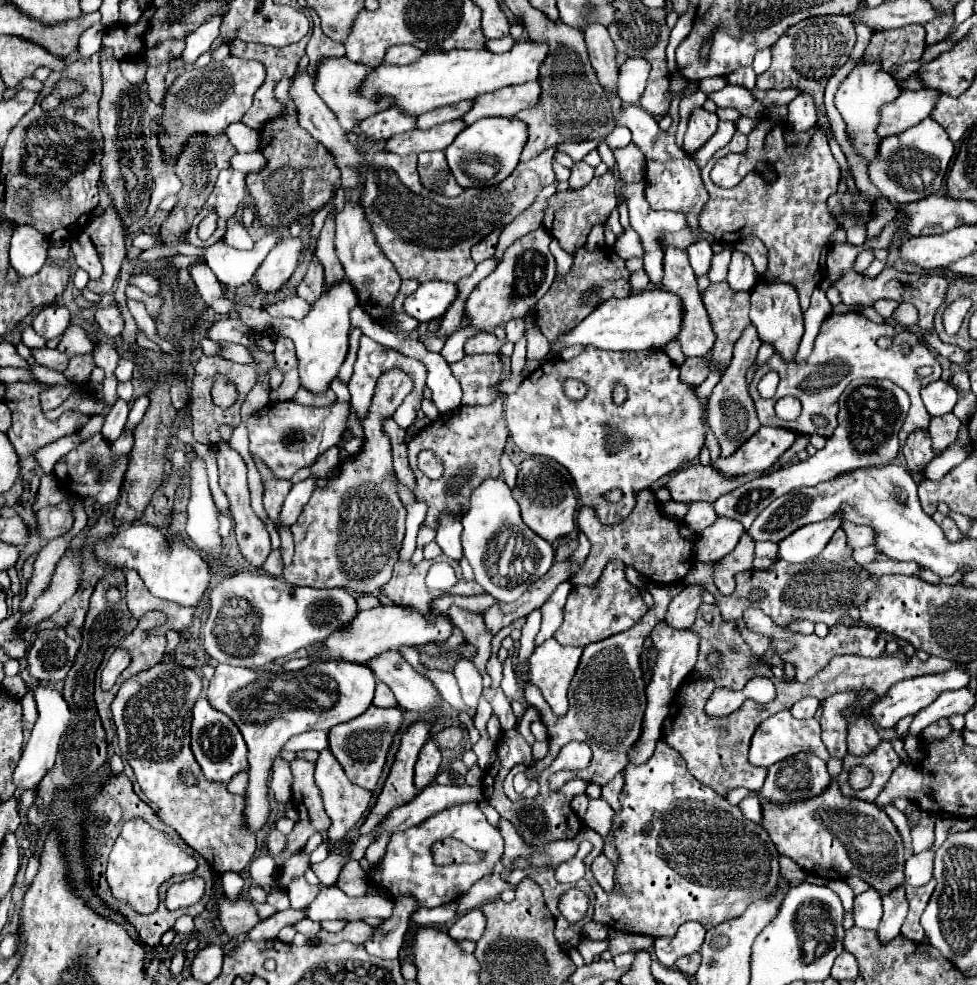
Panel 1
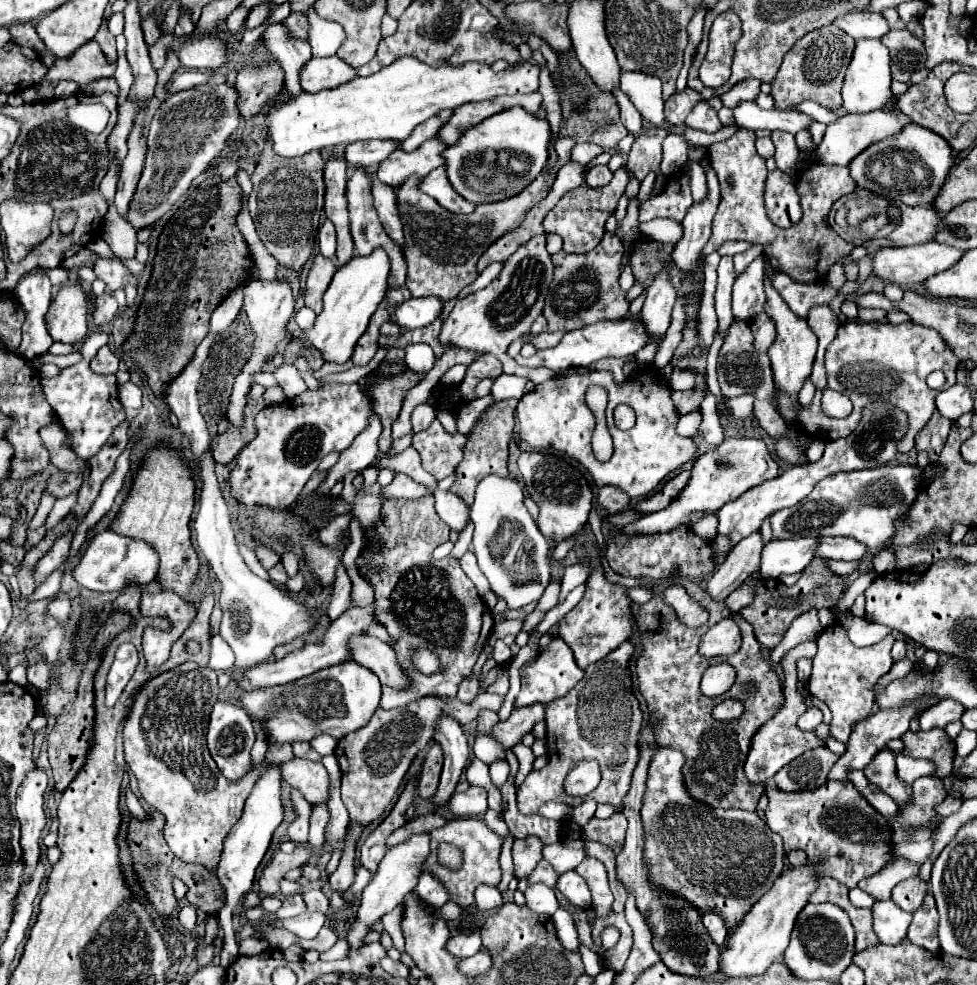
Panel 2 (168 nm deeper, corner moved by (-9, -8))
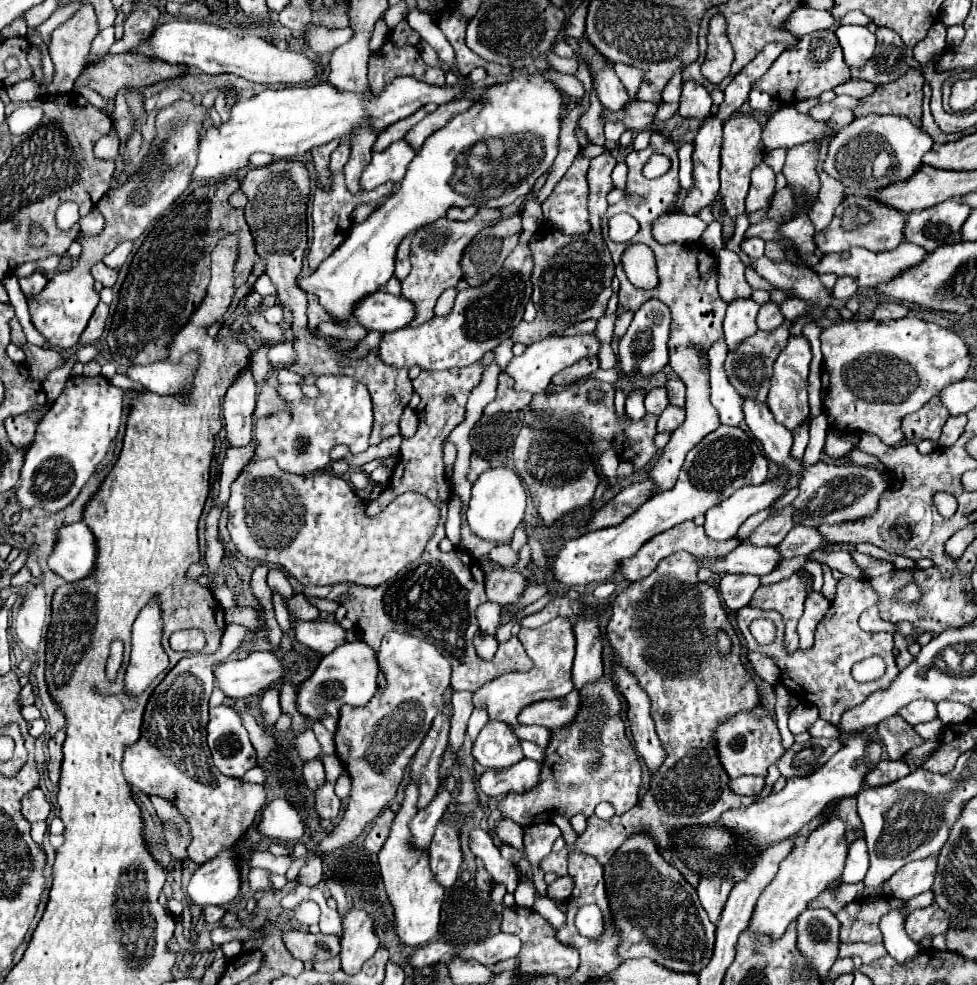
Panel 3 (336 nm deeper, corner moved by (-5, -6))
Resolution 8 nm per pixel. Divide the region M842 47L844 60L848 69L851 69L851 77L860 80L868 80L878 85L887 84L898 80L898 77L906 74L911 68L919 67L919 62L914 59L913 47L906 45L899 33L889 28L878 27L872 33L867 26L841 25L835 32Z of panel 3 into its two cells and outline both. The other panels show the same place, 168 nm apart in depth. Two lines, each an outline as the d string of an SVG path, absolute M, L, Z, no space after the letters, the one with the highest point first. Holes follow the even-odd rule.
M841 25L835 36L842 47L848 69L861 69L874 56L877 38L867 26Z
M878 27L875 30L877 44L874 56L867 60L861 69L851 69L851 77L868 80L878 85L898 80L911 68L919 67L914 59L913 47L906 45L899 33L889 28Z

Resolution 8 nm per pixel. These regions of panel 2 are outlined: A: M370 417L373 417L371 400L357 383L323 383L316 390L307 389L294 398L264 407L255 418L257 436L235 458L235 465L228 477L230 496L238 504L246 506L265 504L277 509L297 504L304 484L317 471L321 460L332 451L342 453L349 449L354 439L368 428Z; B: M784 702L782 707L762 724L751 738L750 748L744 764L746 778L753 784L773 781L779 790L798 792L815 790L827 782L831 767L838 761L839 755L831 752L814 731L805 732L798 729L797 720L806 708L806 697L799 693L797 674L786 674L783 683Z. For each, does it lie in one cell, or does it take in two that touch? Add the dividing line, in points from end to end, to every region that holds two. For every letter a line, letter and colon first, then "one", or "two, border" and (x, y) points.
A: one
B: two, border (824, 745), (817, 745), (806, 749), (781, 768), (772, 777), (773, 780)

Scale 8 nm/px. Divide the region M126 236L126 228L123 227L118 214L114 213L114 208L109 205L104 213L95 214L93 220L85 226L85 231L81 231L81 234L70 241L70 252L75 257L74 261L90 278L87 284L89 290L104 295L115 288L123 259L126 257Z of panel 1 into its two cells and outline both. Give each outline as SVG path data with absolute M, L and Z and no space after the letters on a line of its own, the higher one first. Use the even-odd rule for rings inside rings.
M109 205L104 213L93 216L84 232L89 234L103 264L103 275L98 280L89 279L87 288L98 295L107 294L115 288L123 259L126 257L126 228L123 227L118 214L114 213L114 208Z
M81 231L81 234L70 241L70 252L75 257L74 261L78 268L84 270L90 280L98 280L103 275L103 264L100 261L99 253L87 232Z

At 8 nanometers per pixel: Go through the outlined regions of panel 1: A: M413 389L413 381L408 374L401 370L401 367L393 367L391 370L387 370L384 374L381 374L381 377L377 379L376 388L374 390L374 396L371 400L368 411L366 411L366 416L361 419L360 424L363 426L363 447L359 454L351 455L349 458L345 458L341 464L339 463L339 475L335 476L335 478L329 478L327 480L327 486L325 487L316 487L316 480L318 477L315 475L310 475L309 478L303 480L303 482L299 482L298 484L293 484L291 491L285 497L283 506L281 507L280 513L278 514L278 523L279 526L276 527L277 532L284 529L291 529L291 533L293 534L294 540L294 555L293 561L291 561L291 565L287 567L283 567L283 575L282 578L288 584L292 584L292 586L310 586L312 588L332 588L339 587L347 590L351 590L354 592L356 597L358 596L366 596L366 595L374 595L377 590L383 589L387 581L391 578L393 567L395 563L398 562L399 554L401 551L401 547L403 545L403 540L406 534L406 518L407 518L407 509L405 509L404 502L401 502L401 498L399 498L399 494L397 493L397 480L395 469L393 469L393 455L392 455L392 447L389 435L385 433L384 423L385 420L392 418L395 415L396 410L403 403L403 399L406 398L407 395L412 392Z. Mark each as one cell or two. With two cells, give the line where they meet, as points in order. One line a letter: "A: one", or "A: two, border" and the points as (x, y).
A: two, border (316, 487), (302, 508), (290, 528)

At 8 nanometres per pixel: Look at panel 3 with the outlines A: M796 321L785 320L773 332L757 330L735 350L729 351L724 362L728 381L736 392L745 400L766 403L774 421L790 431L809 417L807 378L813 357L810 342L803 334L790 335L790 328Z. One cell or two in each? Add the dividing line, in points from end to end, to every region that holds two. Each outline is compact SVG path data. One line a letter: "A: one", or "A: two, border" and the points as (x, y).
A: two, border (790, 336), (777, 353), (773, 362), (766, 402)

